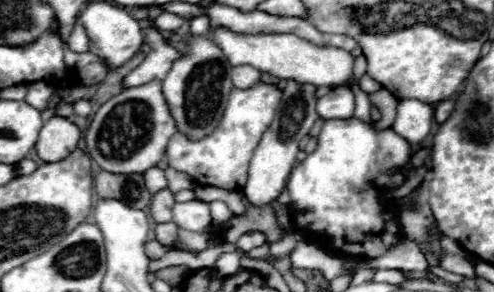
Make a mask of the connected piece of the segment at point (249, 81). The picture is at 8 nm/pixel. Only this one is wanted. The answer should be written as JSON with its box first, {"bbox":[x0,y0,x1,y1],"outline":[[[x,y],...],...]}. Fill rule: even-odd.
{"bbox":[232,65,260,89],"outline":[[[240,65],[240,67],[232,69],[232,83],[238,89],[254,87],[258,81],[260,81],[260,73],[250,65]]]}

